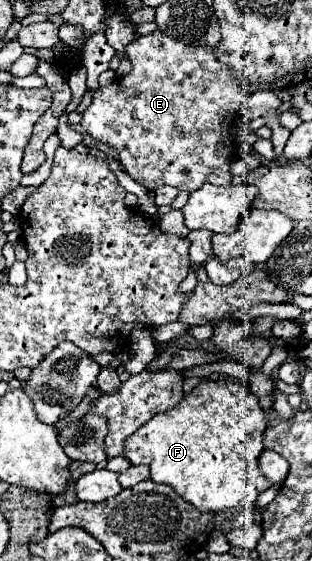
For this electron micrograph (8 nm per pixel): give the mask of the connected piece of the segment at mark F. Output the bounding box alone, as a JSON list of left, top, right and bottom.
[124,379,272,511]

